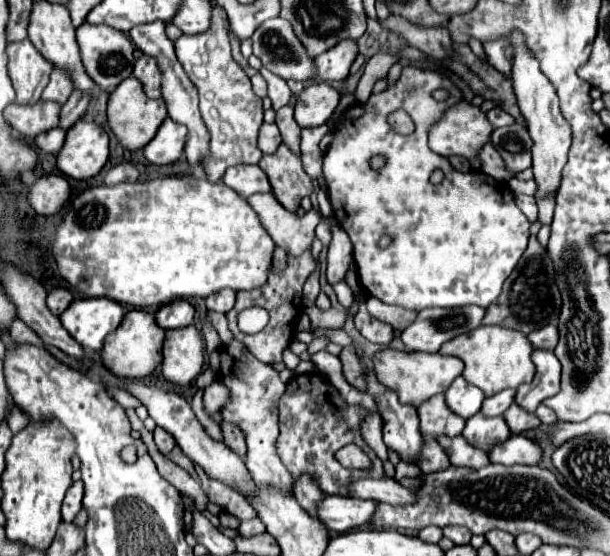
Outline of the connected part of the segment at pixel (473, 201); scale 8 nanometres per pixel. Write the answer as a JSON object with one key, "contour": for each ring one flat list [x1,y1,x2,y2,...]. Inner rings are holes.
{"contour":[[405,67,399,81,387,87,379,95,371,95,365,105,351,105,337,121,335,141,323,159,323,175,327,179,329,199,337,223,347,231,353,243,353,261,357,263,357,273,361,287,371,295,389,305,399,305,411,311,421,311,427,307,459,307,459,305,481,305,487,309,501,295,505,279,515,269,517,261,527,249,529,241,529,221,515,203,515,195,507,181,497,181,485,173,461,173,451,167,451,163,433,153,427,147,429,127,443,115,445,109,461,101,461,91,441,73,421,71,417,67],[435,89,449,91,449,99,433,99],[403,109,415,123,415,133,399,135,389,125,389,115],[373,155,385,155,387,165,375,173,369,167],[435,169,445,173,439,185,431,185,429,177],[391,235,393,243,389,247,379,247,379,239]]}

